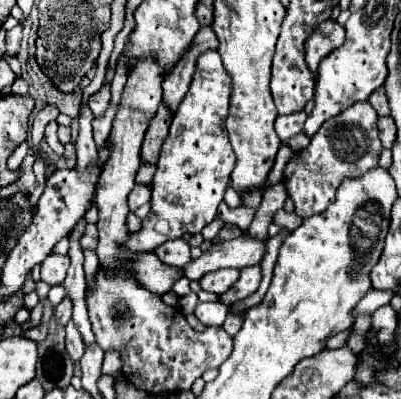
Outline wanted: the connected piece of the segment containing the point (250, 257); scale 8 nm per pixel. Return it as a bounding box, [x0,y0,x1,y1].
[183,235,265,279]

